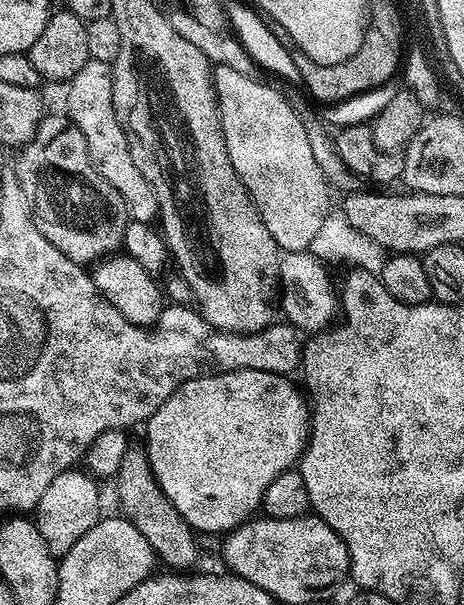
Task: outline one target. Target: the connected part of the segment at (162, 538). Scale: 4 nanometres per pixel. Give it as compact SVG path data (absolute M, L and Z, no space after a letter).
M128 445L125 456L121 459L121 468L117 468L113 479L115 485L115 494L119 497L119 506L122 517L128 518L133 524L133 528L137 528L137 532L141 532L141 536L145 536L145 540L149 540L149 548L153 548L156 559L160 563L163 562L164 567L170 568L175 572L187 572L192 569L191 566L198 556L199 550L195 547L196 531L192 530L191 525L181 516L181 512L177 512L177 508L173 508L173 500L169 500L169 496L165 496L165 492L161 492L161 484L157 484L157 480L151 471L151 465L147 459L147 451L142 445Z

